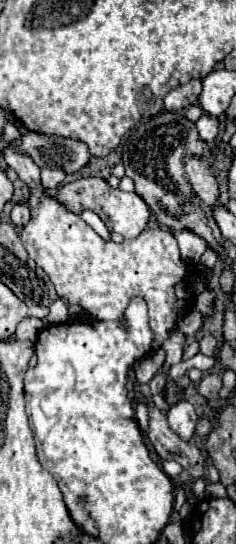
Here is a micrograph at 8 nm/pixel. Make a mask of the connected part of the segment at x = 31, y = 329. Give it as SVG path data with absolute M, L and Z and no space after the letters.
M27 318L17 326L17 340L37 340L37 334L43 330L43 322L39 318Z

